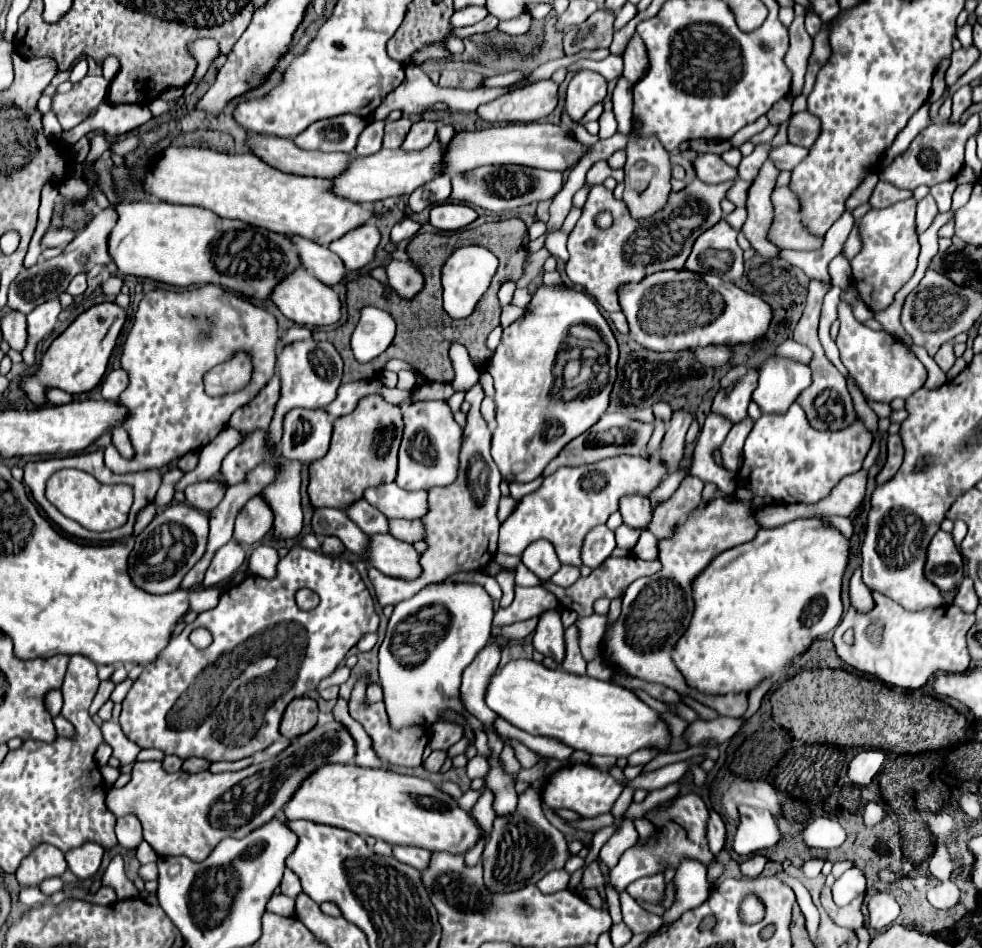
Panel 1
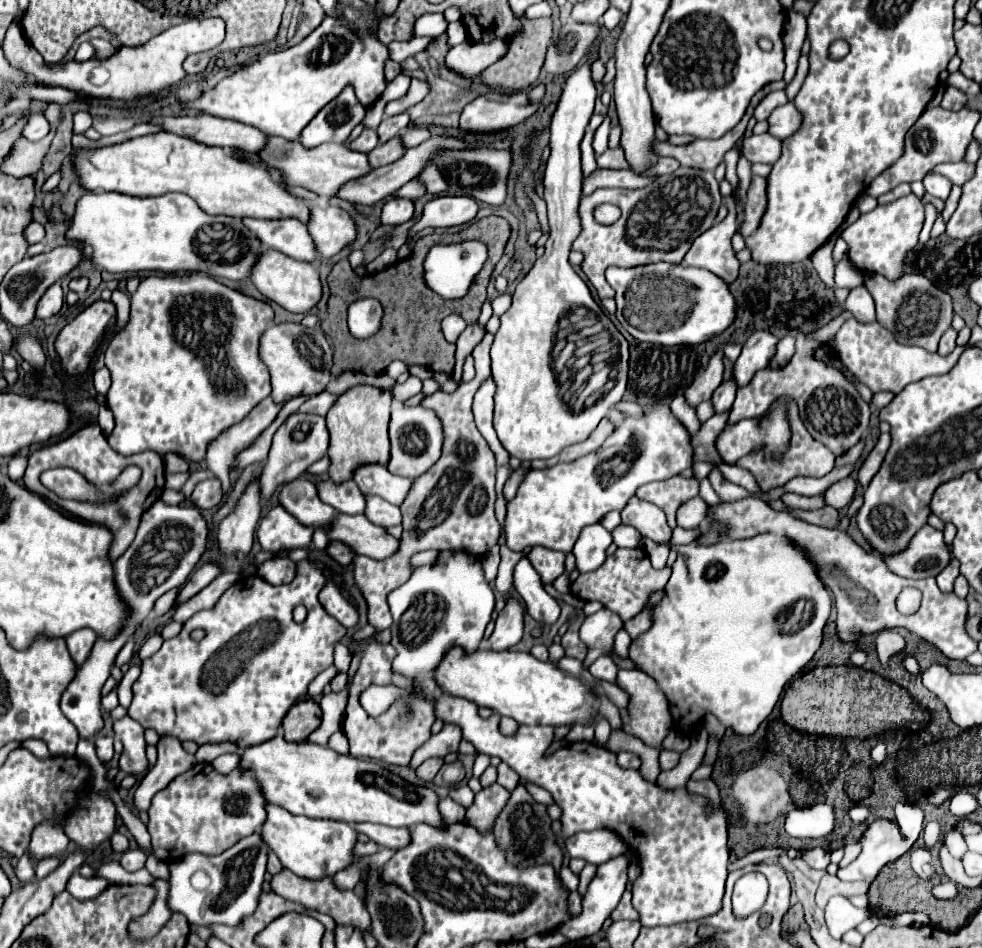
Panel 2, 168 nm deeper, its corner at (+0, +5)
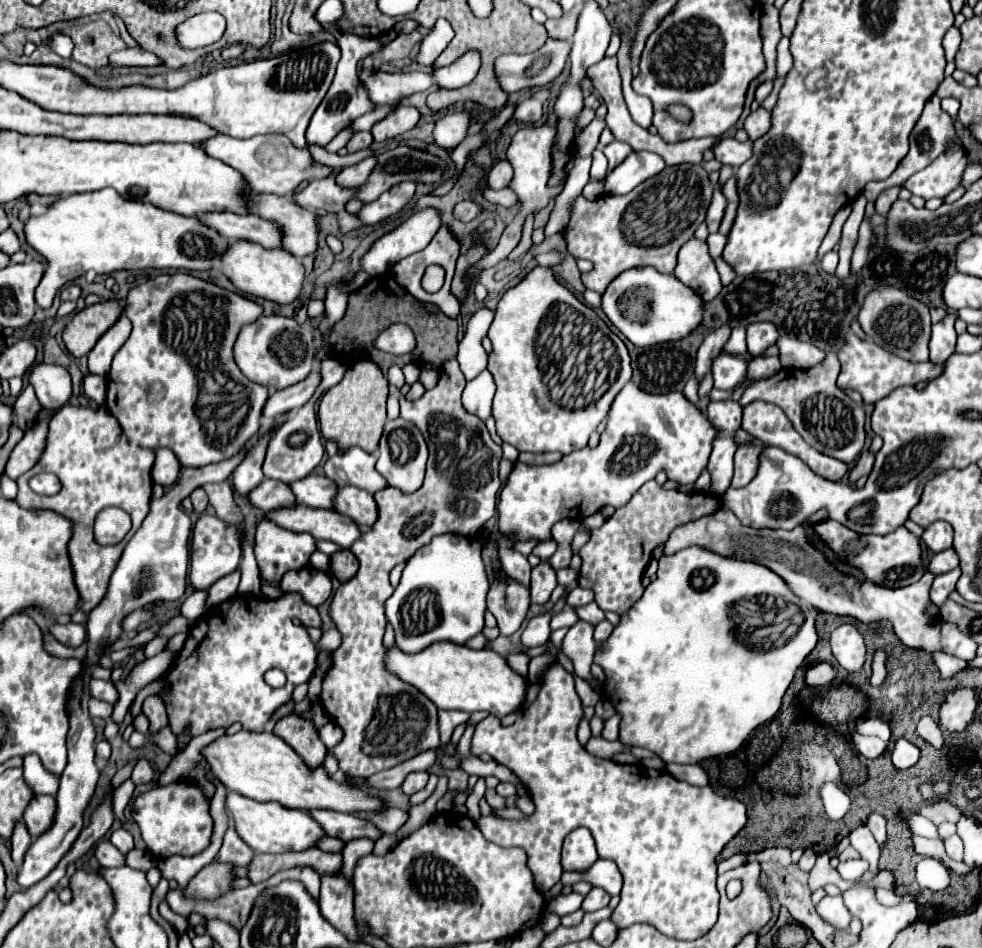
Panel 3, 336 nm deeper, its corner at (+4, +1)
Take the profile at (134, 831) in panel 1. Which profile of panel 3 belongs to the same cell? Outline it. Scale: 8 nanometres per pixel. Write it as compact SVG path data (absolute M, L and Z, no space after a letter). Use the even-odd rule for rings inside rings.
M148 696L144 700L144 708L142 708L144 716L150 720L150 736L158 734L162 728L168 726L168 718L166 718L166 706L158 696Z

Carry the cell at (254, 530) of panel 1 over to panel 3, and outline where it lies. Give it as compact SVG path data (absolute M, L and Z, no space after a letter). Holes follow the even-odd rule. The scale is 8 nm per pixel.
M310 400L306 406L302 406L286 424L284 428L280 428L266 450L266 460L264 460L264 476L272 478L272 480L280 480L286 484L292 484L304 476L308 476L322 460L324 456L324 442L322 442L322 434L318 430L318 420L316 420L316 412L314 412L314 400Z

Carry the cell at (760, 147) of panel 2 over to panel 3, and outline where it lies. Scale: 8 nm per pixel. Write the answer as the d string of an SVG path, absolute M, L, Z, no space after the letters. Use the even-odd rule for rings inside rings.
M722 138L714 148L714 156L722 164L740 168L740 164L744 164L744 160L748 160L748 156L752 156L752 140L738 142L736 138Z

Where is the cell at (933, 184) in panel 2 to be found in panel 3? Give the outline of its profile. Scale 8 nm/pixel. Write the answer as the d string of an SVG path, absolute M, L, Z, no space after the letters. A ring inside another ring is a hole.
M958 148L938 156L930 166L912 174L904 188L912 194L922 196L924 200L930 198L944 198L960 184L960 176L966 168L966 154Z

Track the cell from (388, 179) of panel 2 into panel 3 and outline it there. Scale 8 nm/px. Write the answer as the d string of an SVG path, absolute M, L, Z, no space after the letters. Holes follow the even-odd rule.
M324 178L310 182L300 194L294 196L294 202L310 208L324 208L326 212L340 212L346 208L360 188L344 188L336 184L336 178Z

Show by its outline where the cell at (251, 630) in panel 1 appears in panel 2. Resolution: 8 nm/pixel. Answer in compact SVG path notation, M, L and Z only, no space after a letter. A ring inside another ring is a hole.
M302 560L298 562L298 574L296 574L296 580L292 584L284 584L284 586L272 586L268 584L266 580L262 580L260 576L246 576L246 578L240 578L232 588L228 588L228 592L224 592L224 596L218 600L218 604L210 610L202 610L198 614L194 614L182 628L182 632L172 638L172 640L166 640L162 644L162 648L146 658L142 662L142 674L140 678L134 682L132 690L134 690L134 700L128 708L128 714L140 722L144 728L154 728L160 736L162 734L170 734L170 736L176 736L178 740L192 740L196 744L208 744L208 742L224 742L224 740L232 740L240 746L238 752L242 752L242 748L246 748L248 744L260 744L264 740L270 740L272 736L278 734L278 728L282 724L282 718L286 716L286 712L292 708L292 704L296 704L304 694L306 694L306 688L308 684L322 672L326 670L328 666L332 666L332 650L334 650L334 644L340 642L342 638L346 638L346 628L332 616L328 616L328 612L324 612L324 608L320 608L320 602L318 602L318 592L320 588L324 586L324 576L322 576L322 568L324 564L318 564L318 562L312 562L312 560ZM298 604L304 604L306 610L308 610L308 618L302 622L302 624L296 624L292 620L292 610L294 606ZM192 630L204 630L206 636L202 640L192 640L190 638L190 632Z

